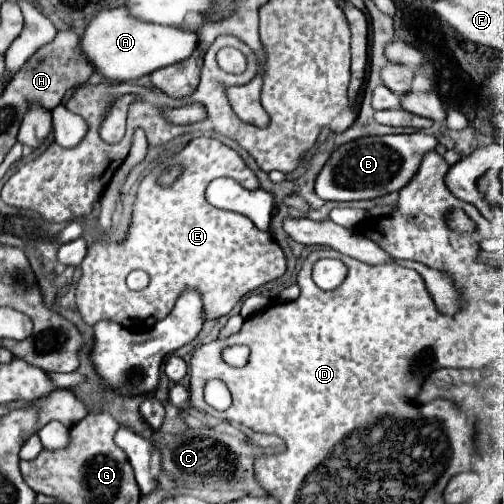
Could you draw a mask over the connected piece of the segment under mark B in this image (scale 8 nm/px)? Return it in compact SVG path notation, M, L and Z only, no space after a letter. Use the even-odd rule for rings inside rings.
M413 132L397 136L367 136L335 148L315 178L315 194L323 200L367 200L401 190L415 176L425 152L437 146L435 136Z

